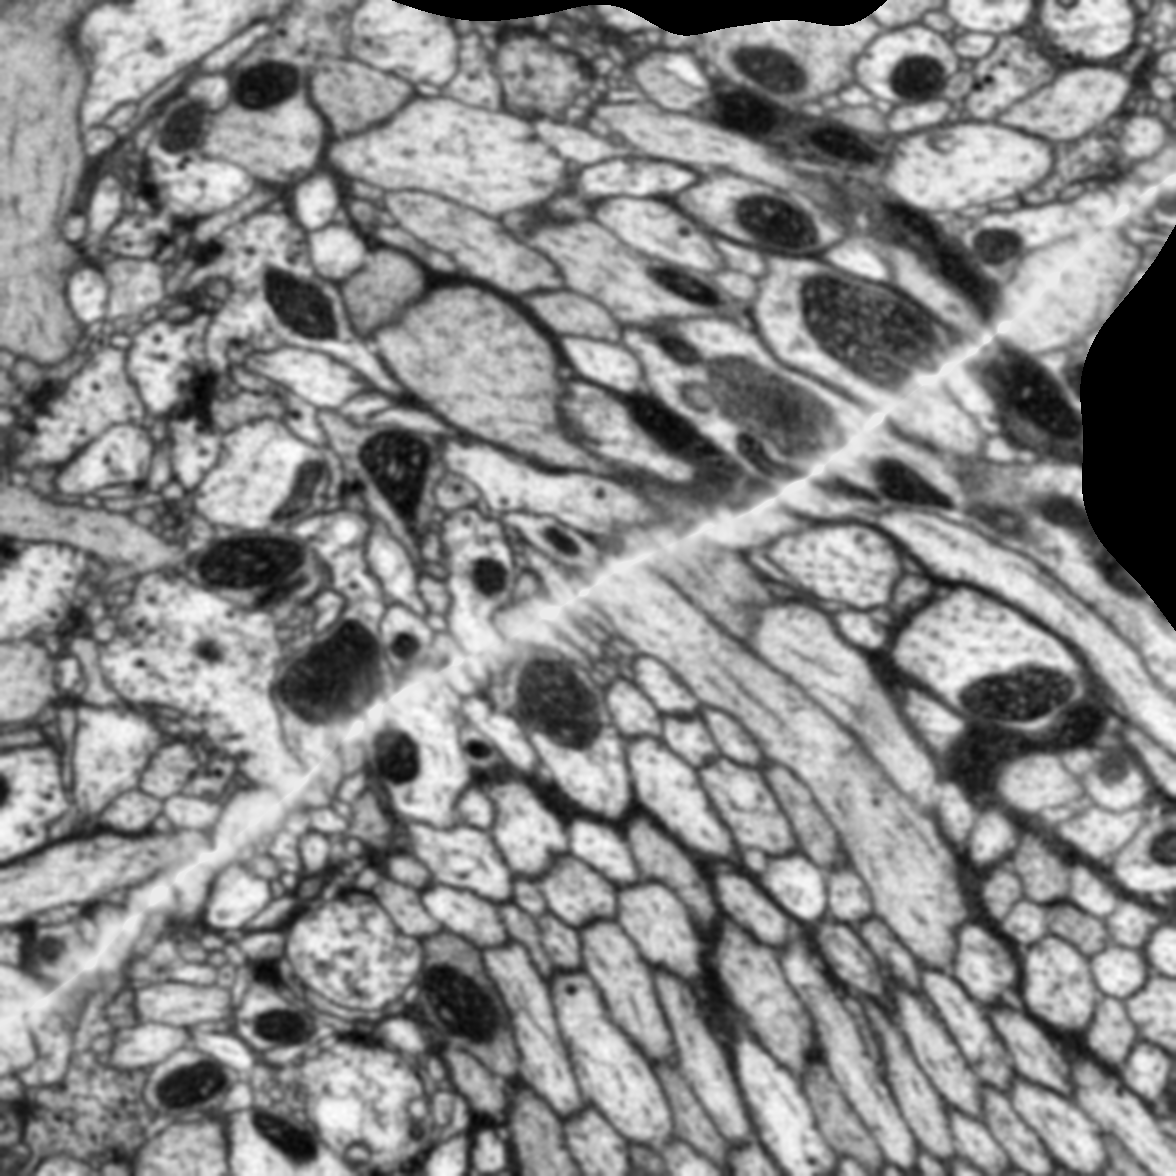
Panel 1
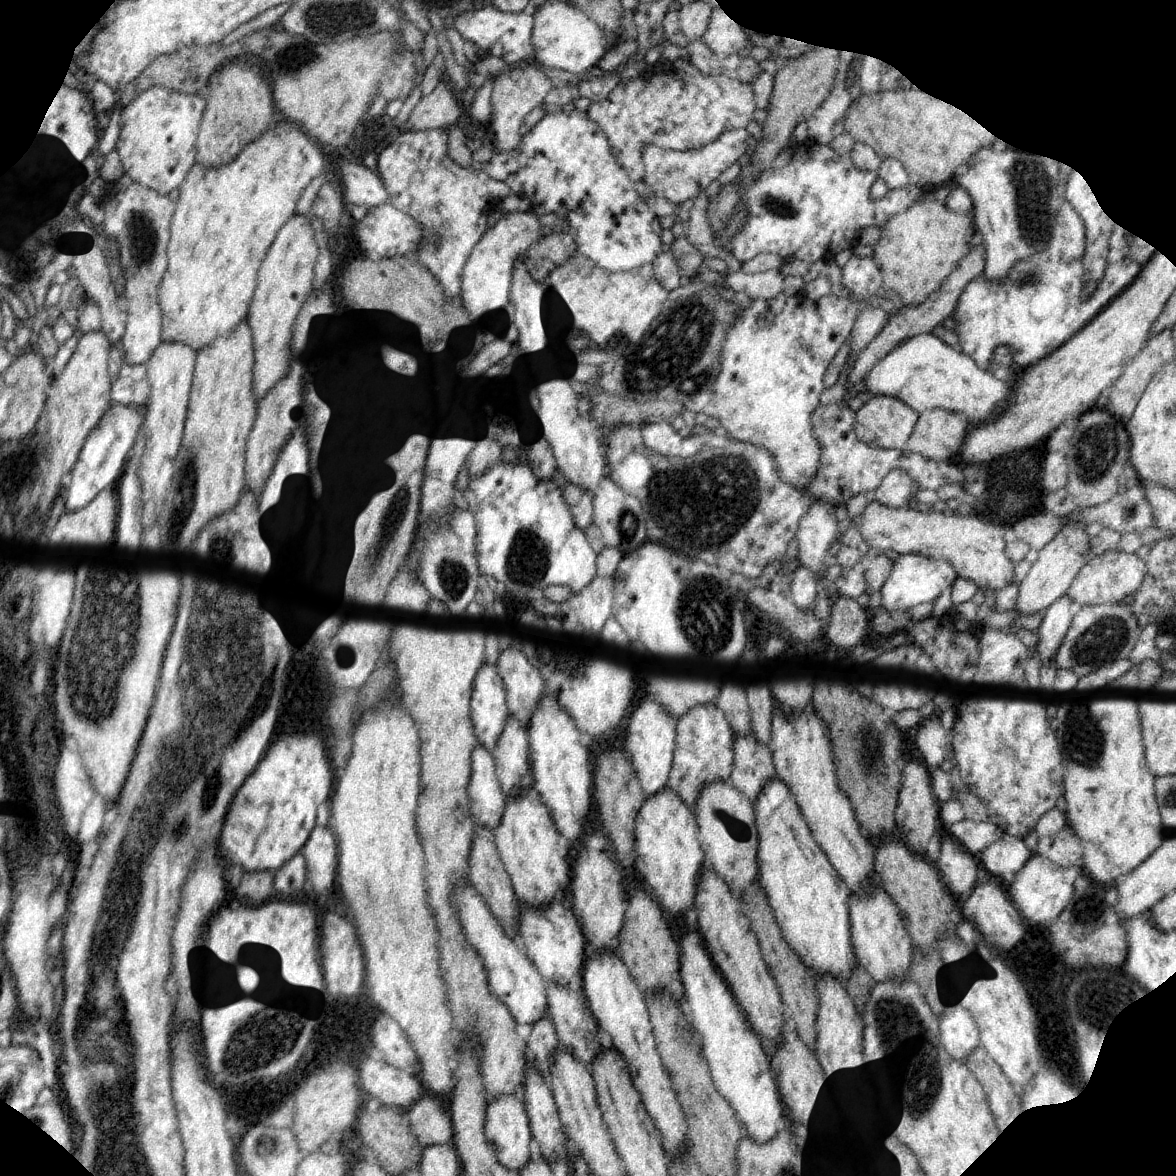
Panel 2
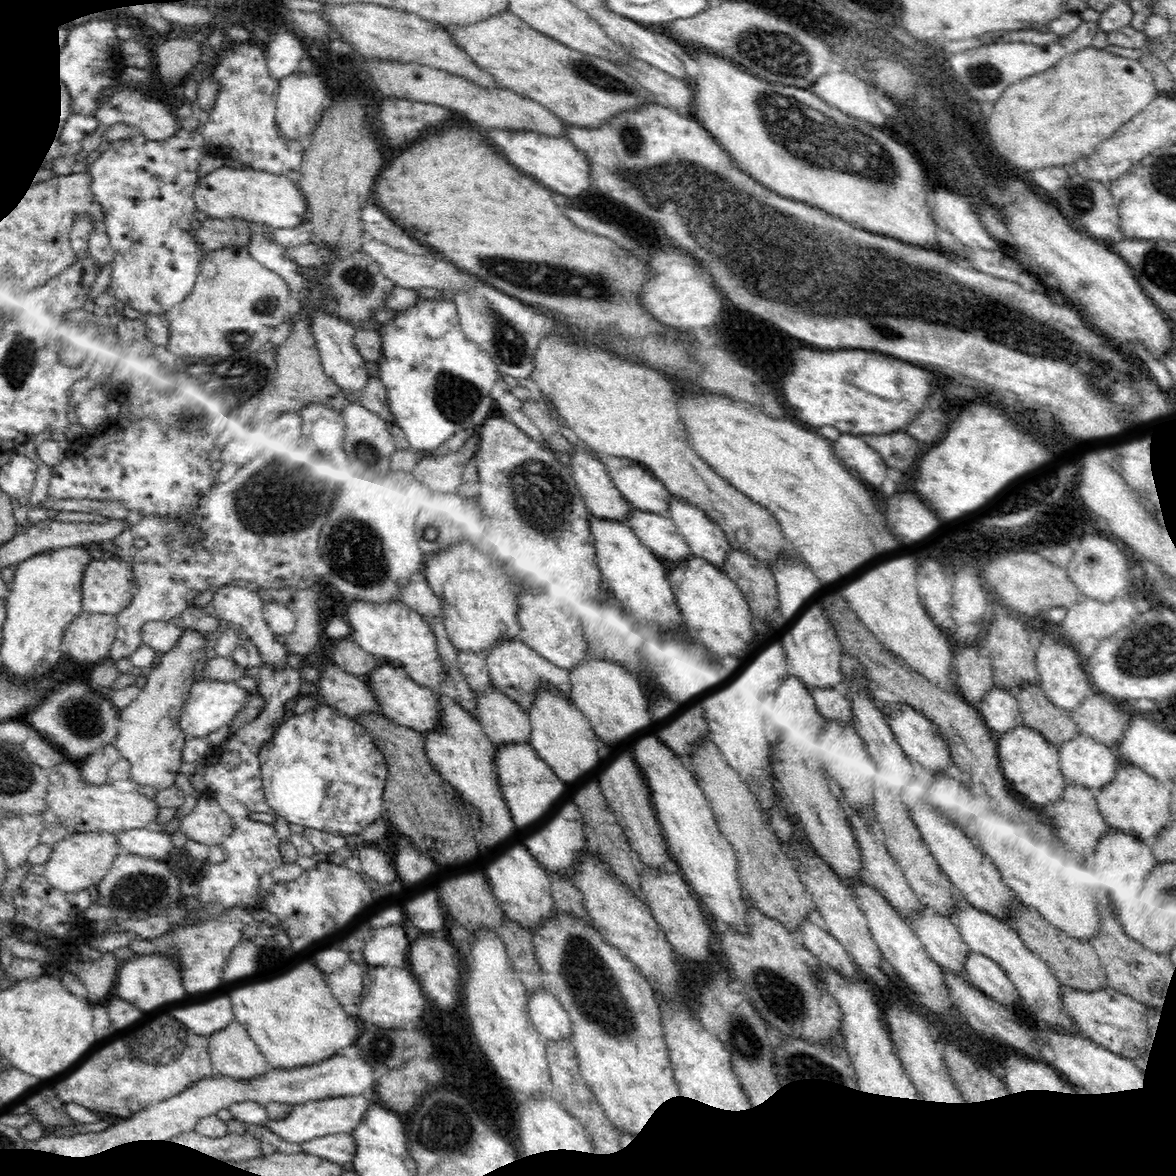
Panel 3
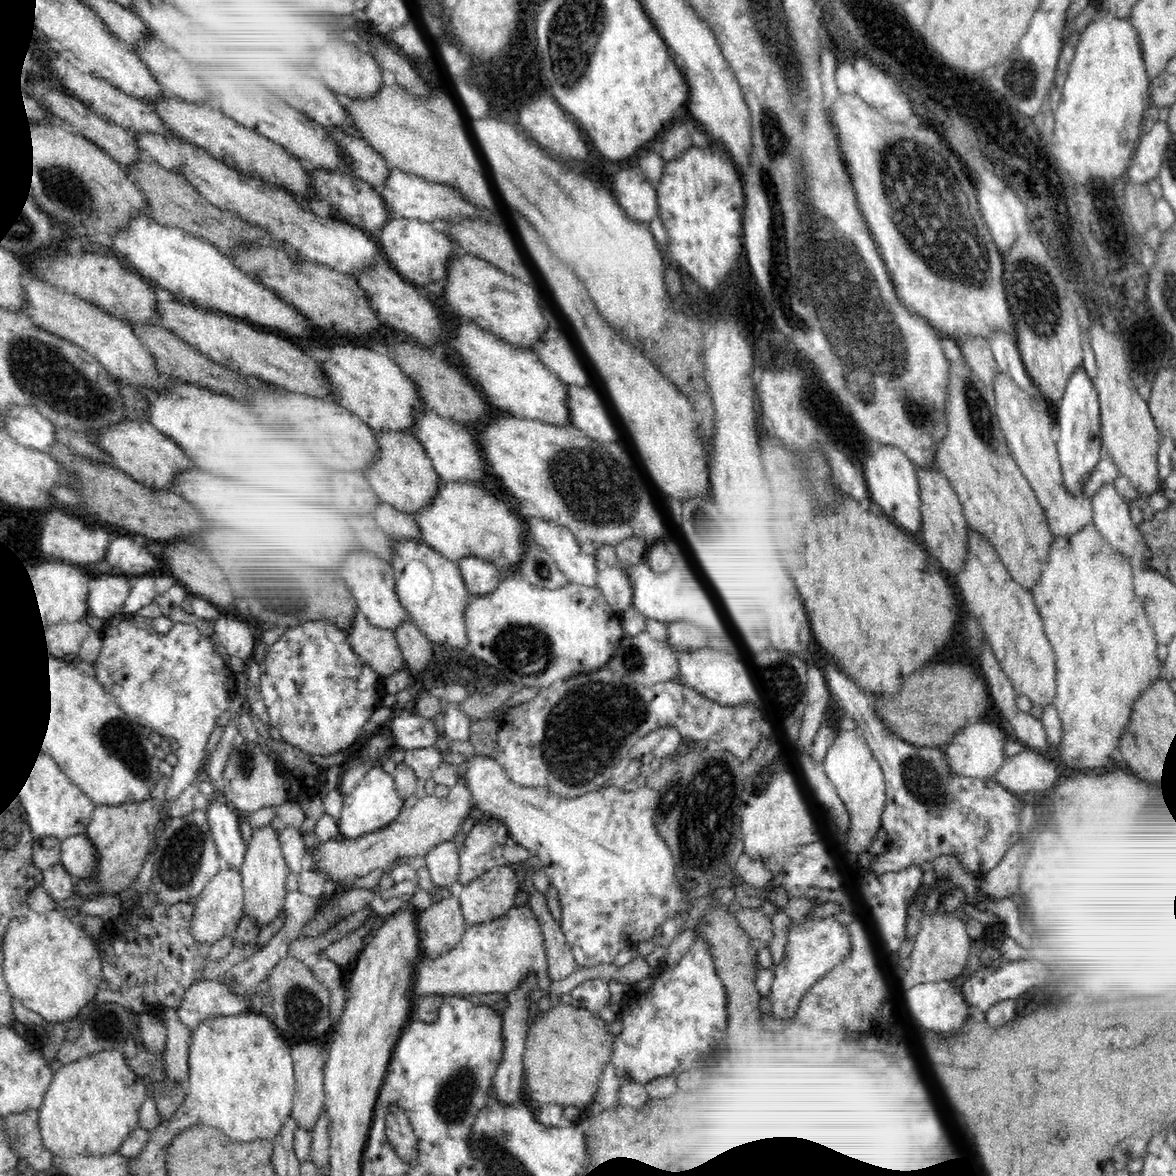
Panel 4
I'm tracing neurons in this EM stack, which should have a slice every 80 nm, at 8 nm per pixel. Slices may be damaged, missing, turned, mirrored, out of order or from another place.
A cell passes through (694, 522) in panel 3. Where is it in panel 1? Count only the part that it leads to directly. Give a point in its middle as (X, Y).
(733, 741)

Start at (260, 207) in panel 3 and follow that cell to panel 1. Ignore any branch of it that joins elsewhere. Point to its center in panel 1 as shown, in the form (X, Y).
(316, 377)

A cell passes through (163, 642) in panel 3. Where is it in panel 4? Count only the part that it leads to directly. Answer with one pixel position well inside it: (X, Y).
(442, 862)

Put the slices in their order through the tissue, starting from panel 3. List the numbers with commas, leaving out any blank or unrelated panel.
3, 2, 4, 1

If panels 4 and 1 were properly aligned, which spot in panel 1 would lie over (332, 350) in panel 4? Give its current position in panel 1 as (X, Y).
(691, 953)

